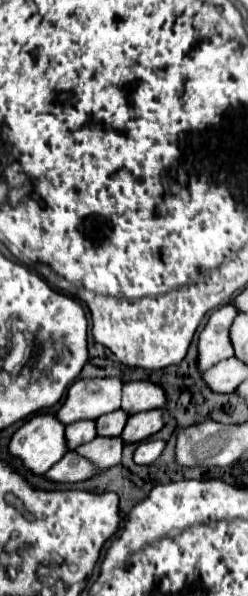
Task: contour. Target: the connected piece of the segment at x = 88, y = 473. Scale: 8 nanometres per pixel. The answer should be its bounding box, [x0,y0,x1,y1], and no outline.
[46,452,100,482]

